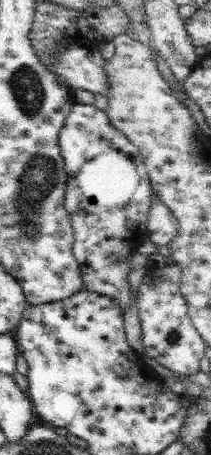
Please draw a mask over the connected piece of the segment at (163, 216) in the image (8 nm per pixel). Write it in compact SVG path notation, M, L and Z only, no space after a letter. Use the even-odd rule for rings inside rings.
M152 189L152 205L148 209L148 240L157 245L167 245L178 235L178 222L160 195Z

